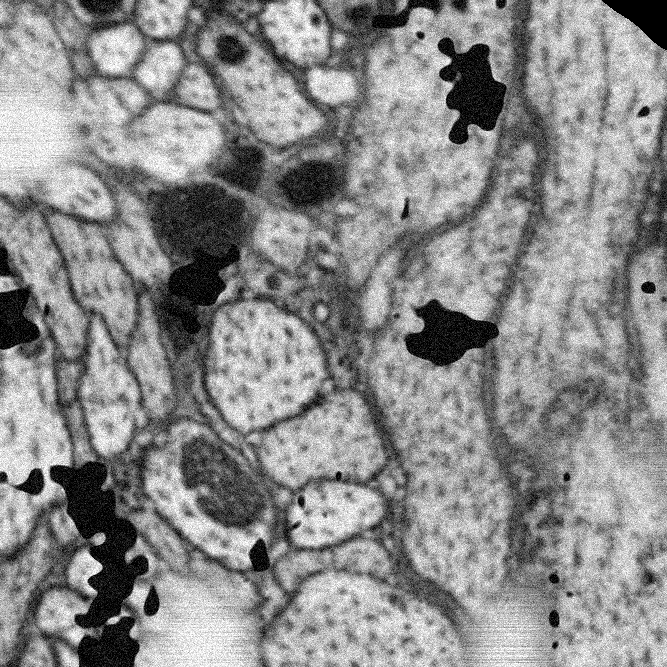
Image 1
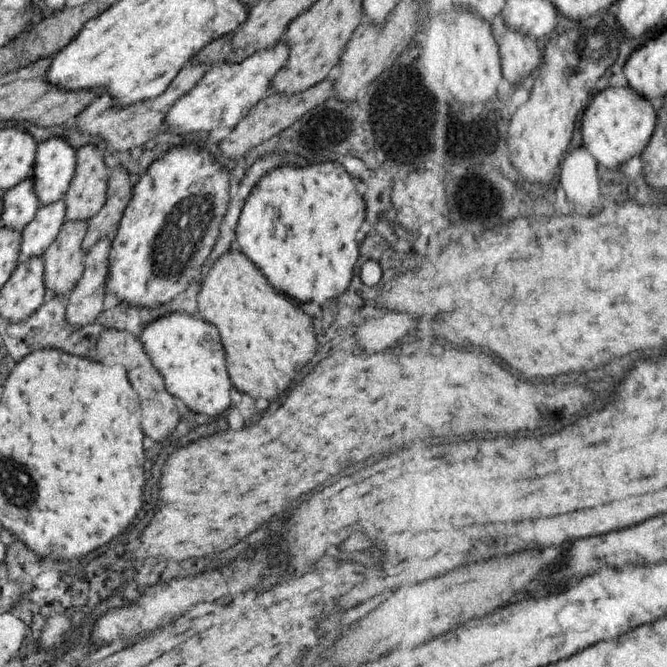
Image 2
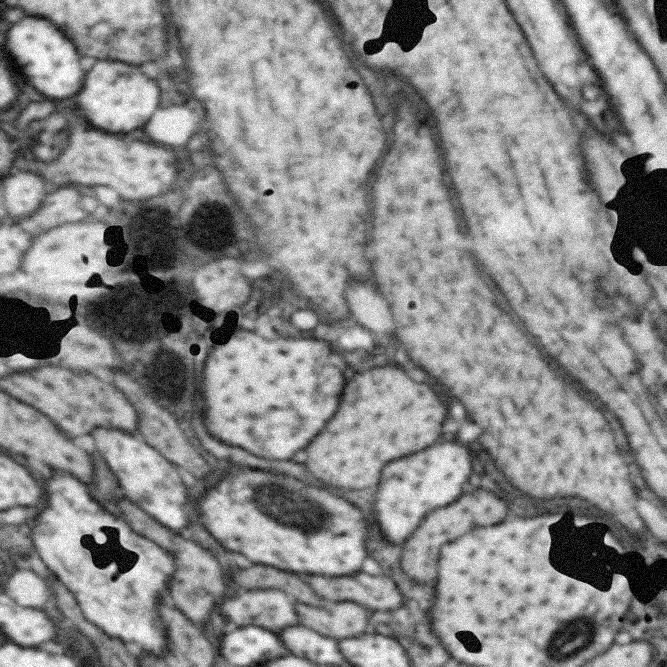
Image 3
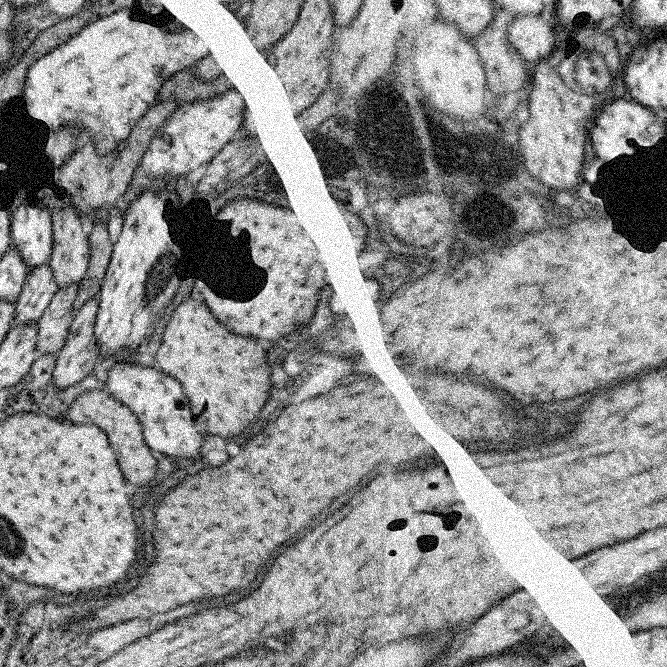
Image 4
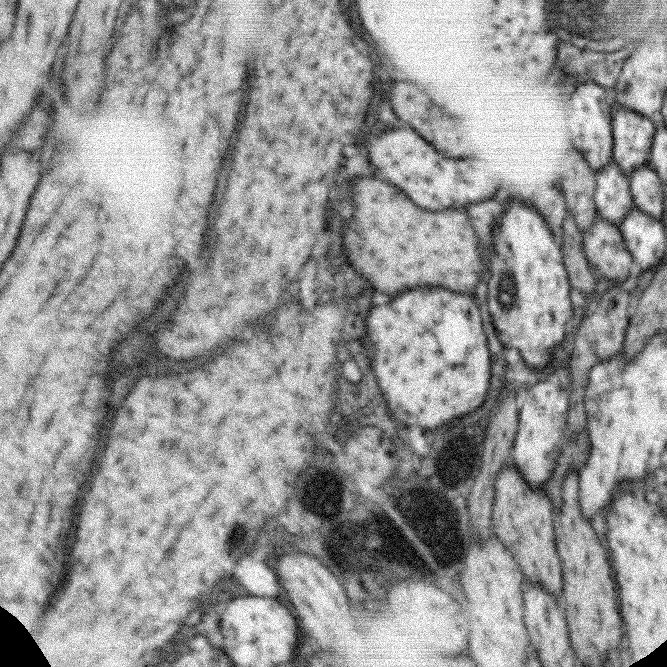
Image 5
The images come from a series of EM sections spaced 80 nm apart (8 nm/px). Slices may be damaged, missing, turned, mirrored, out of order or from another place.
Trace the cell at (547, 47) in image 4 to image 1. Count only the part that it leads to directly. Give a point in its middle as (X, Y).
(159, 69)

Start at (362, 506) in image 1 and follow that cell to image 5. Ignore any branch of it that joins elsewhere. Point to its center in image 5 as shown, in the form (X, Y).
(419, 170)

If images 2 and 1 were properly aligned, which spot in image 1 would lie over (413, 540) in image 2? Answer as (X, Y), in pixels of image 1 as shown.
(592, 365)

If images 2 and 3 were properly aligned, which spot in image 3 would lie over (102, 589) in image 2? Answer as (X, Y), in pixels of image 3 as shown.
(666, 531)

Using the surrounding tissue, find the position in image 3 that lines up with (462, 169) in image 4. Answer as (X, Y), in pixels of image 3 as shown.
(159, 248)

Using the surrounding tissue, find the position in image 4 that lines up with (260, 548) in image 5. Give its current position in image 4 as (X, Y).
(582, 201)

